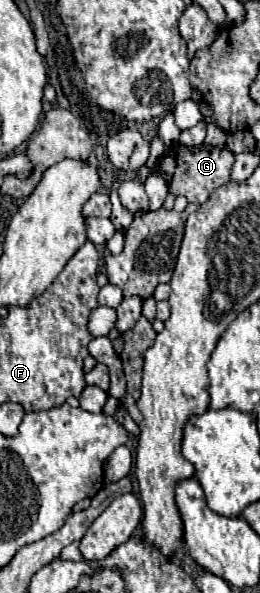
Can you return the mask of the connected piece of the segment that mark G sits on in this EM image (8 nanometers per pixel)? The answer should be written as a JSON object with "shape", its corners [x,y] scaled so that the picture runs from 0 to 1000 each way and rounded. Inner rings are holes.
{"shape":[[[800,243],[746,250],[677,246],[662,260],[631,263],[608,273],[600,287],[631,297],[654,324],[669,324],[677,331],[708,327],[738,344],[785,344],[831,317],[862,314],[885,304],[892,277],[900,277],[900,260],[869,246],[800,246]]]}

